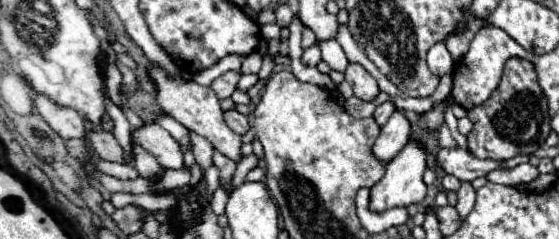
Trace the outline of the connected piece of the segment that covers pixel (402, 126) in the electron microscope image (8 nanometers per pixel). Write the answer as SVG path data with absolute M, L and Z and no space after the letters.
M396 110L390 120L382 126L380 136L374 144L374 156L382 162L390 162L410 138L410 120Z

